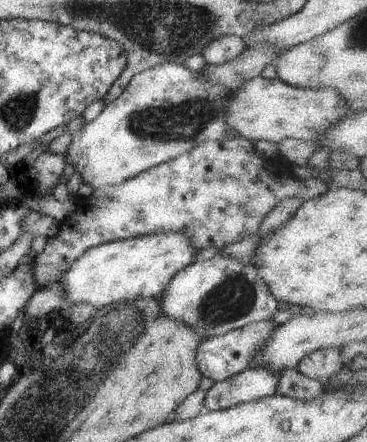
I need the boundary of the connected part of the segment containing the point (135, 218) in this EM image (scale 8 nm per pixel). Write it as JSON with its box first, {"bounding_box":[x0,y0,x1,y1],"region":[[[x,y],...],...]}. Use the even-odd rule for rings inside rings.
{"bounding_box":[29,136,328,288],"region":[[[231,136],[219,141],[209,140],[131,179],[126,179],[123,183],[95,188],[88,198],[78,199],[75,211],[60,225],[55,237],[48,238],[42,253],[29,261],[39,288],[43,288],[59,282],[63,272],[72,267],[72,263],[88,249],[137,236],[184,231],[198,252],[202,249],[217,252],[226,245],[255,235],[265,216],[273,211],[283,198],[301,198],[305,201],[323,195],[328,189],[328,183],[317,177],[299,181],[287,173],[283,175],[281,165],[275,163],[267,169],[265,156],[256,150],[250,139]]]}

